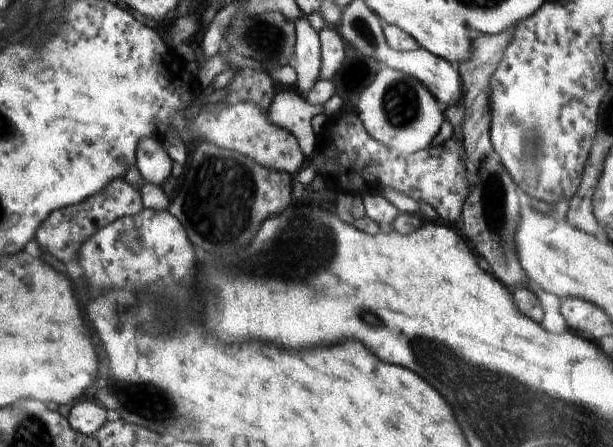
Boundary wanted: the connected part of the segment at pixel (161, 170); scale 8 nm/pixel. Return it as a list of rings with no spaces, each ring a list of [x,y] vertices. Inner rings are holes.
[[[146,140],[146,144],[138,142],[137,166],[142,178],[148,184],[163,187],[172,172],[172,159],[162,145],[156,140]]]

